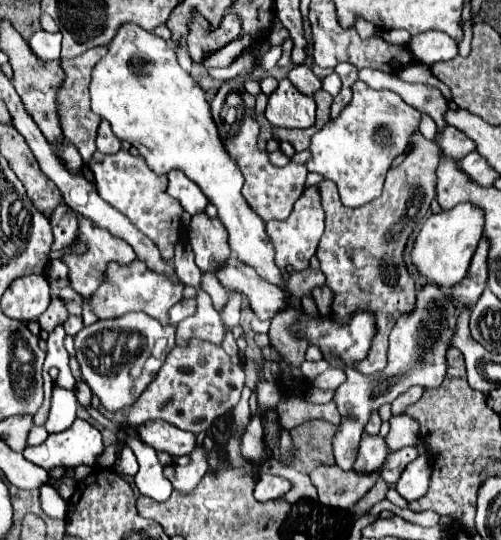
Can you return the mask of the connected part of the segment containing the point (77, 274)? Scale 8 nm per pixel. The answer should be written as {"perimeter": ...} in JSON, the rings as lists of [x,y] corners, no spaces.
{"perimeter":[[[78,214],[78,220],[80,220],[80,234],[78,234],[76,242],[86,242],[86,244],[88,244],[88,252],[82,254],[82,256],[66,256],[66,258],[62,258],[62,260],[64,260],[64,262],[68,264],[68,268],[70,268],[70,286],[72,286],[78,294],[82,294],[84,298],[90,298],[90,296],[98,290],[98,286],[102,284],[104,272],[106,272],[106,268],[108,268],[110,262],[126,264],[126,266],[128,266],[128,264],[132,264],[132,262],[136,260],[136,254],[134,254],[134,250],[130,248],[130,244],[122,242],[120,238],[114,238],[112,234],[106,234],[106,230],[98,230],[98,226],[92,226],[92,222],[90,222],[88,218],[82,218],[82,216]]]}

